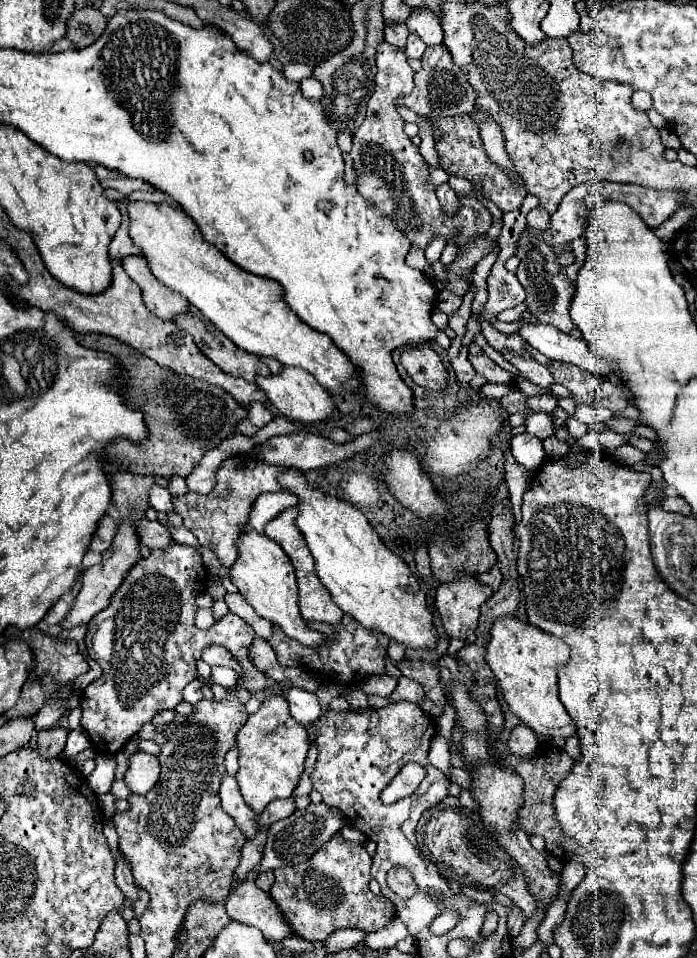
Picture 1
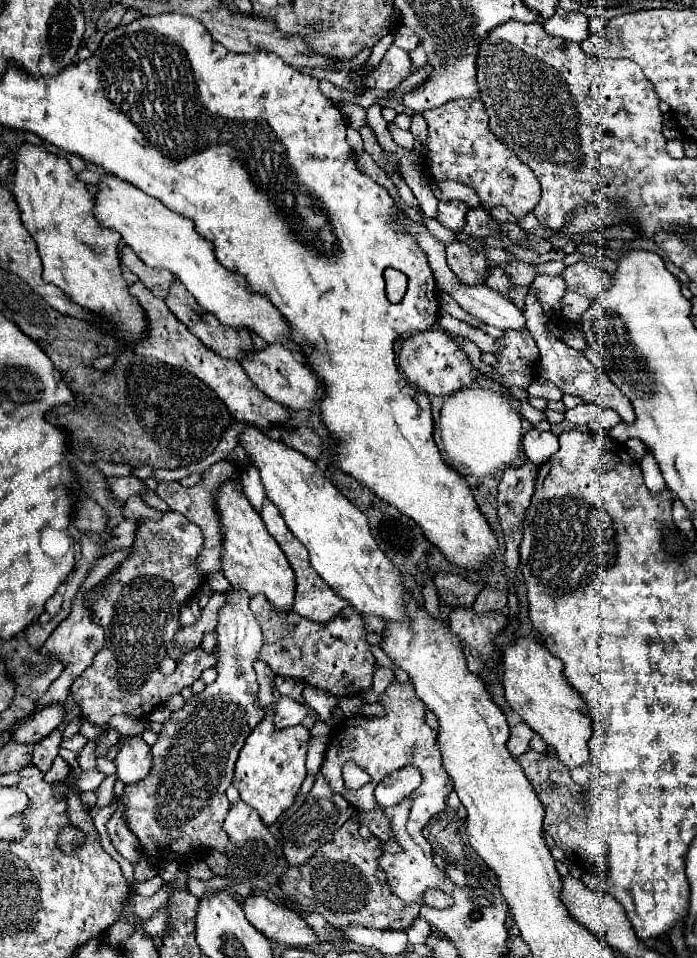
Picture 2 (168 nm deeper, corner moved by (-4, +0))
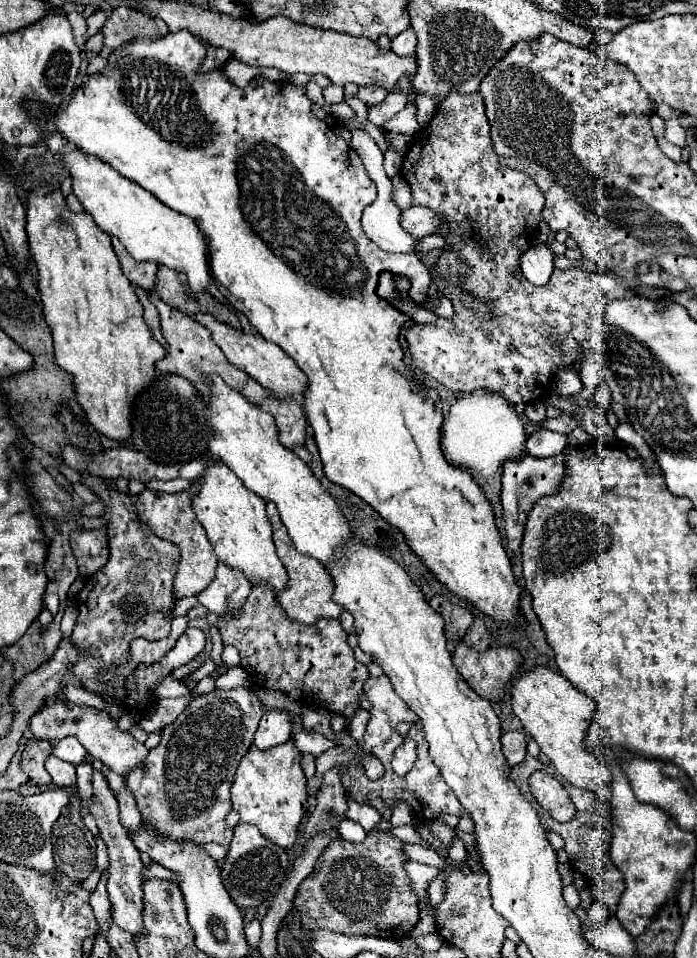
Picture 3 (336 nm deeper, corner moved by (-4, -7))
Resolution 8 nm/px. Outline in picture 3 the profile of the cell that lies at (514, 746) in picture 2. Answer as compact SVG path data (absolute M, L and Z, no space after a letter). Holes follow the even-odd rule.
M506 732L500 738L502 742L502 754L506 756L506 762L510 766L516 766L526 756L526 736L522 732Z

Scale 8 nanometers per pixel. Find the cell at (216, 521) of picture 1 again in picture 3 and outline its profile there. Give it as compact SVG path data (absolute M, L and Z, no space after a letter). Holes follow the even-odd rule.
M192 486L190 490L176 492L176 494L156 492L156 490L148 490L146 488L134 500L138 518L148 528L152 528L152 532L158 538L176 544L178 550L180 550L180 562L178 562L178 570L176 570L174 586L172 586L172 592L174 592L176 600L186 598L186 596L194 596L200 590L204 590L206 582L212 580L212 572L216 570L216 564L218 564L216 552L214 552L212 544L206 538L206 530L202 528L202 524L198 522L194 510L192 510L192 496L196 492L198 492L198 486Z

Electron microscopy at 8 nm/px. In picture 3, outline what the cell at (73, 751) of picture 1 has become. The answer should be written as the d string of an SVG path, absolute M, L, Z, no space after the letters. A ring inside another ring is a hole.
M64 738L64 740L58 740L54 744L54 750L52 750L54 756L62 758L62 760L68 760L72 764L80 764L88 758L88 752L86 748L76 740L76 738Z

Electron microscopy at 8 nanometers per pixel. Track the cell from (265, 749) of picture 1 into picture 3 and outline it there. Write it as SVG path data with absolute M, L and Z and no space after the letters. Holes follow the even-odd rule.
M294 742L268 748L266 752L254 746L240 760L234 782L232 782L232 810L238 812L240 822L254 824L264 838L270 842L292 848L298 836L298 824L308 810L306 776L300 768L302 754L296 750Z

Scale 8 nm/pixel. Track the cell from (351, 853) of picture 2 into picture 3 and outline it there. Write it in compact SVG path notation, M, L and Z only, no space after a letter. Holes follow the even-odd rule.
M368 832L366 840L360 844L348 842L344 838L332 840L320 858L312 874L300 884L294 906L300 910L302 926L308 930L330 930L348 936L380 936L402 940L418 922L418 896L412 890L410 878L404 870L408 856L404 854L404 842L392 836L390 832Z

